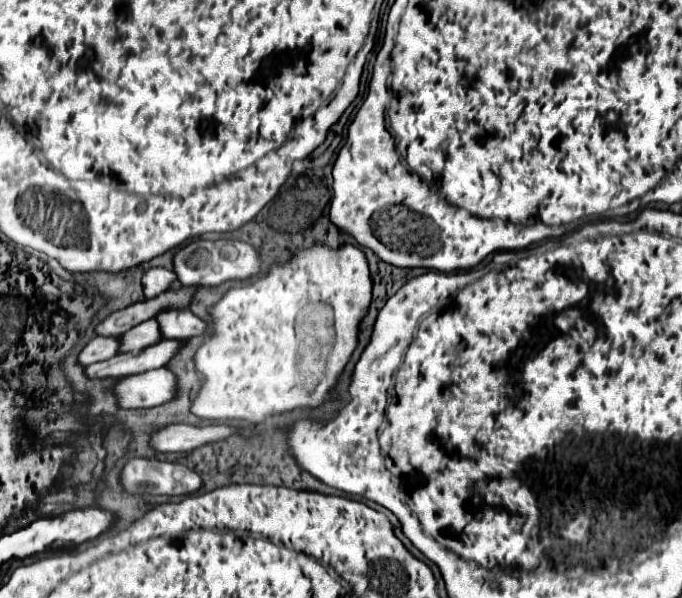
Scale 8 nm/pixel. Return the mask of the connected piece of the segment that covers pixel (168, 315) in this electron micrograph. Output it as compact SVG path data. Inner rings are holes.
M188 308L162 312L162 316L158 316L156 320L160 322L160 330L164 332L164 338L188 340L188 338L204 334L208 328L208 324L196 314L192 314Z

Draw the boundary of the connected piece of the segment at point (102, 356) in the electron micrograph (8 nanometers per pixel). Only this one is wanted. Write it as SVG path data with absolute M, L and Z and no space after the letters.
M96 336L88 342L88 346L80 352L78 360L82 366L90 366L92 362L100 362L100 360L106 360L106 358L112 358L120 352L120 346L118 346L118 338L114 336Z

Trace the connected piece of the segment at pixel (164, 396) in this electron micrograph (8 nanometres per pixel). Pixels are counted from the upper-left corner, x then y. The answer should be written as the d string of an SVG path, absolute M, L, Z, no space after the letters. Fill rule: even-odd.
M158 368L122 378L114 394L122 408L154 408L178 396L178 378L168 368Z

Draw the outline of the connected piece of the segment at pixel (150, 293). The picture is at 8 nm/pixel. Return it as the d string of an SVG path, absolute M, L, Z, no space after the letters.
M150 268L144 278L142 278L142 284L146 288L146 298L156 298L158 294L170 290L172 282L176 280L176 274L172 270L166 270L166 268Z

